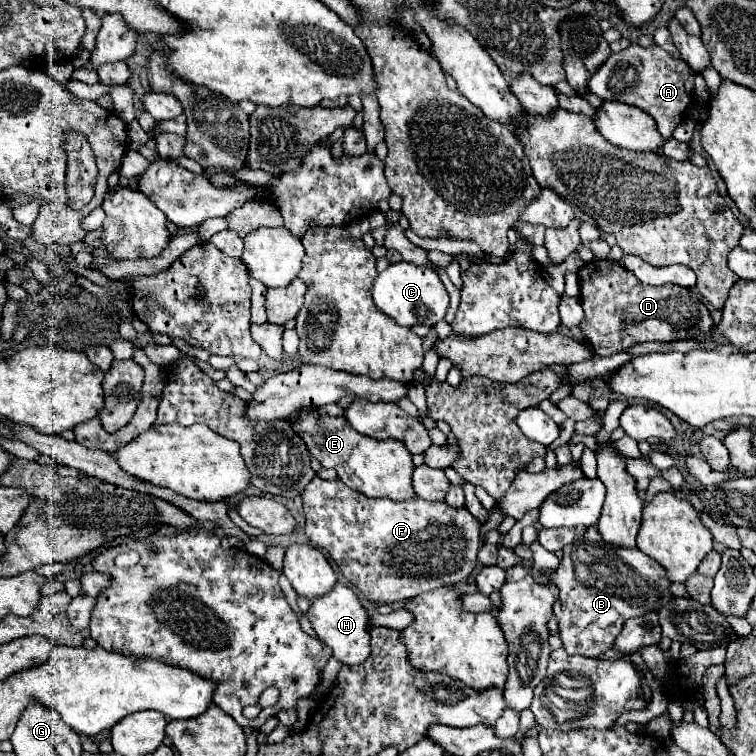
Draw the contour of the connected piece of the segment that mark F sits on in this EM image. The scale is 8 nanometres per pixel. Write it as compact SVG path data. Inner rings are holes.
M319 476L309 482L301 498L307 518L305 534L309 542L325 550L341 570L343 578L369 600L393 604L439 586L455 586L469 578L477 564L481 522L471 516L465 506L453 508L447 502L427 502L419 496L399 502L391 498L369 498L351 490L339 480L321 480Z

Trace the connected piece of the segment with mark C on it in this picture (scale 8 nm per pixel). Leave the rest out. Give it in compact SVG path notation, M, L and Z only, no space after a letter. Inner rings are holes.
M397 262L389 264L389 268L377 276L373 284L373 302L381 312L391 316L401 326L435 326L439 320L443 320L449 308L449 294L433 268Z

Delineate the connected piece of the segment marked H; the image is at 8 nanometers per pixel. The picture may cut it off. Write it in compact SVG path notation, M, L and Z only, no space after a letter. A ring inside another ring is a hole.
M335 584L333 590L329 590L327 594L313 598L311 606L305 614L315 630L315 634L319 636L319 640L329 646L333 650L333 658L337 658L343 664L359 664L363 662L363 658L367 658L369 650L369 618L361 606L361 602L357 600L355 592L349 586L343 584Z

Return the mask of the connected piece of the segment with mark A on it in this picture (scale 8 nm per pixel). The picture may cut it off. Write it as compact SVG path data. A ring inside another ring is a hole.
M629 44L625 50L611 54L597 68L597 72L587 80L587 88L603 100L611 98L641 108L643 112L653 116L661 136L671 138L671 132L675 130L679 118L683 118L685 108L691 102L693 76L695 72L691 70L691 66L687 66L687 62L683 62L681 58L671 58L665 50L659 50L659 46L643 48L639 44Z

